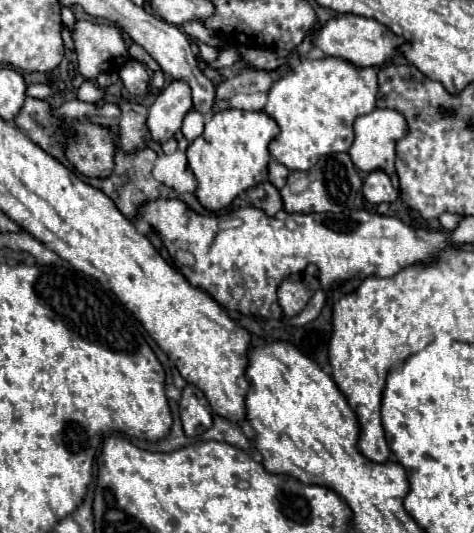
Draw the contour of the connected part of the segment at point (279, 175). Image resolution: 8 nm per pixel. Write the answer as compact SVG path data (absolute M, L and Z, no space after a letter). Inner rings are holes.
M275 159L269 161L269 181L271 181L277 189L281 189L281 187L285 185L287 175L289 175L289 169L287 169L285 165L281 165L281 163L275 161Z

